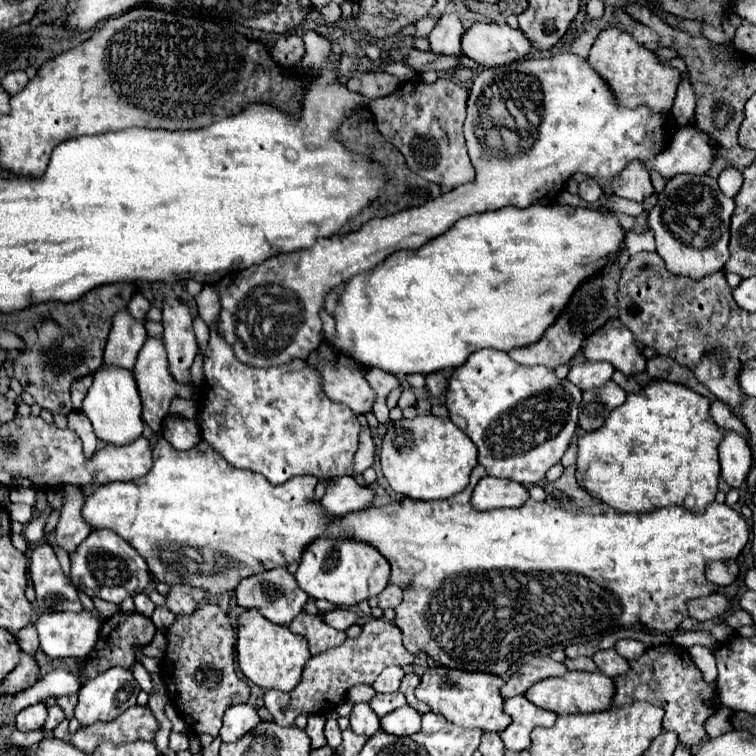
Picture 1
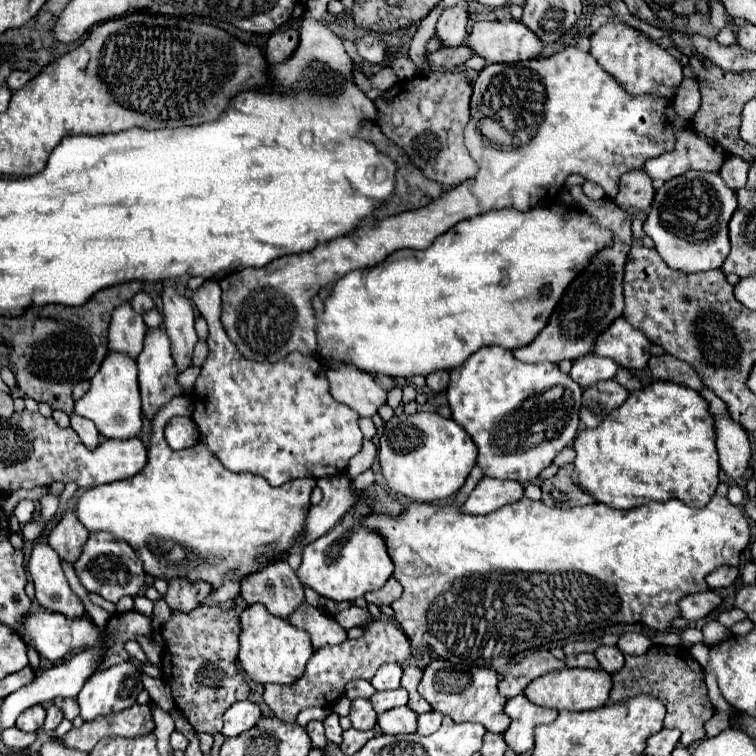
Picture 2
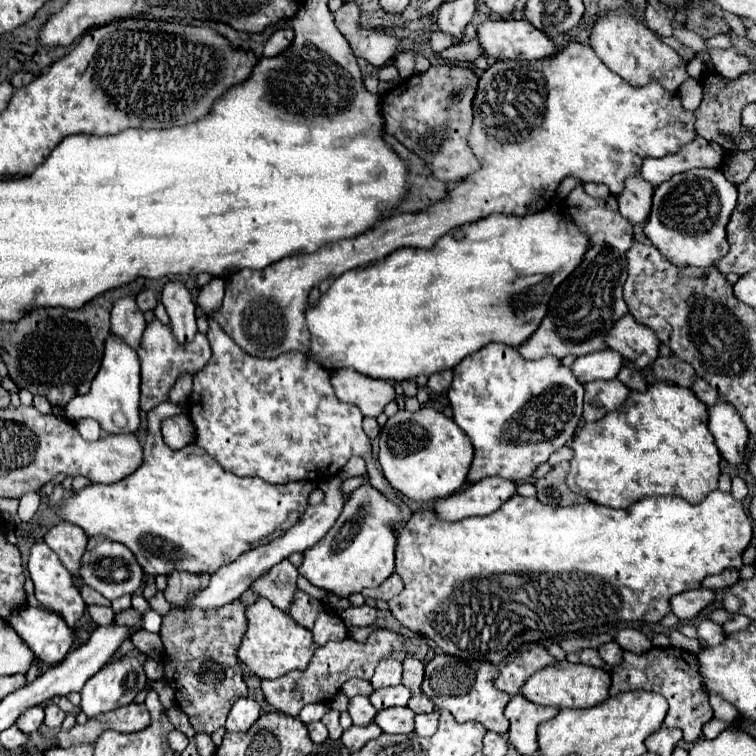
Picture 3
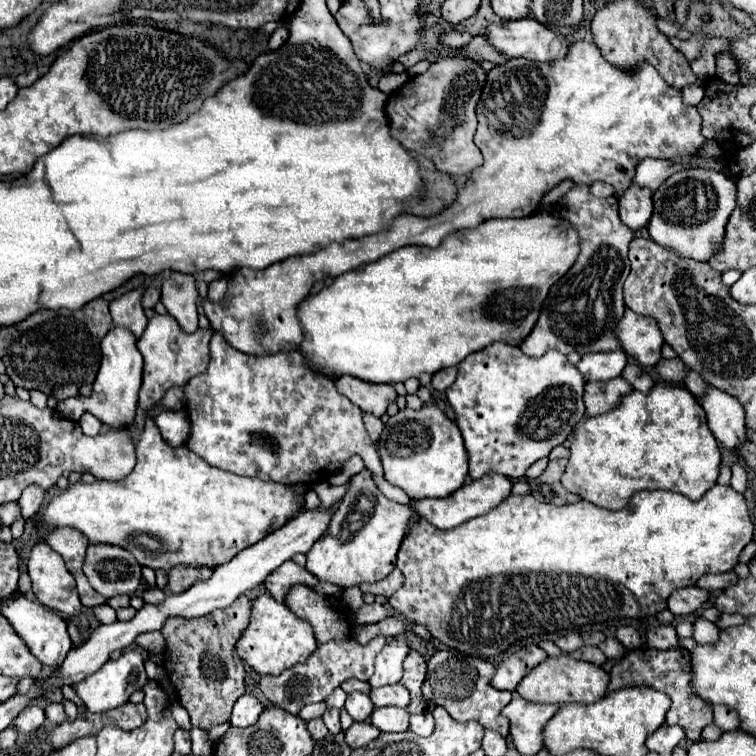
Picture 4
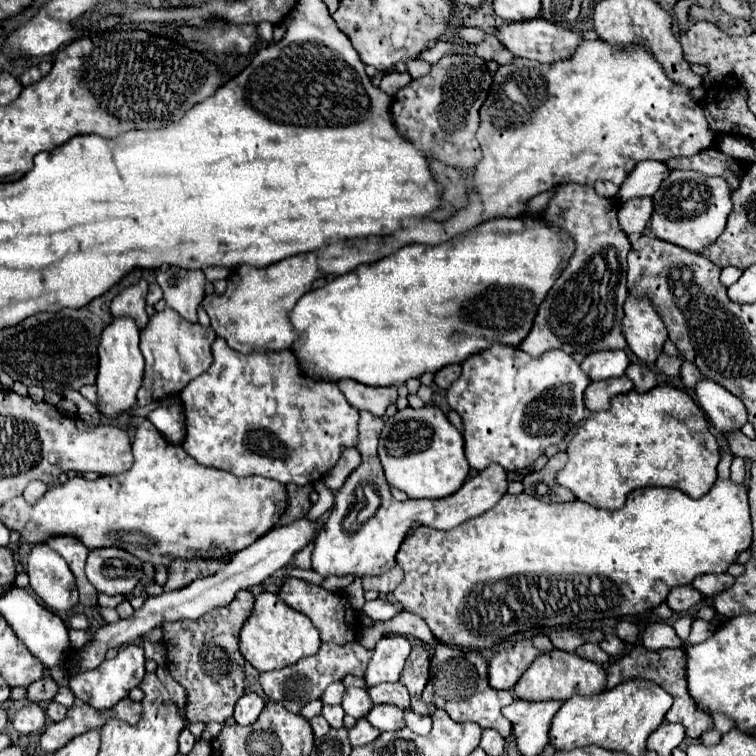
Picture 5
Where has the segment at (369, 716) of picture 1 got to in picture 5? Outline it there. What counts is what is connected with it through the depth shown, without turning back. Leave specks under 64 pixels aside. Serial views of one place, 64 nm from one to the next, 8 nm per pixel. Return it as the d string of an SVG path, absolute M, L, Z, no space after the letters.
M346 688L346 694L344 694L344 702L342 702L342 708L348 716L352 718L364 718L370 708L372 708L372 700L368 696L368 690L364 688Z

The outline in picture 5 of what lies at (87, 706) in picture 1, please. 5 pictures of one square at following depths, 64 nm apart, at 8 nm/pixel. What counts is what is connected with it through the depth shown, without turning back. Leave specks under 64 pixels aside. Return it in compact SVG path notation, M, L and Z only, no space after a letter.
M130 644L126 648L120 648L120 652L114 660L104 660L96 670L84 672L80 676L72 676L70 688L76 698L80 698L88 706L102 712L102 710L116 706L122 698L126 698L132 688L140 686L142 678L144 678L144 650L138 648L136 644Z

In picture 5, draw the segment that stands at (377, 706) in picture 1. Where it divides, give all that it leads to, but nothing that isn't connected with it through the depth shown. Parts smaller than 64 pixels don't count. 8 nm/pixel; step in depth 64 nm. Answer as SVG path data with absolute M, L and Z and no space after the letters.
M388 682L388 684L368 688L368 694L370 694L374 704L394 704L394 706L398 706L402 710L410 708L408 690L400 682L392 682L392 684Z

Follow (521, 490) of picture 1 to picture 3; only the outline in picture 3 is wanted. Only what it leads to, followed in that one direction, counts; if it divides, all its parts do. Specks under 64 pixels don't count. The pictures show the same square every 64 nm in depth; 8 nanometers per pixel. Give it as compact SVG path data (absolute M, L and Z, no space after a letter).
M484 478L474 482L460 494L454 494L446 500L436 502L436 514L442 520L456 522L470 516L486 516L498 510L506 500L516 494L516 484L510 480Z

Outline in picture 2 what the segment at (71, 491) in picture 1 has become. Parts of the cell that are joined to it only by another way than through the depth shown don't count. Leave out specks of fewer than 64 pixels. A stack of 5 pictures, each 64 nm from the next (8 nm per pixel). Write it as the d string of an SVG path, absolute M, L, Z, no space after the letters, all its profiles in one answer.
M68 510L62 520L54 526L54 530L48 536L48 544L58 552L58 556L70 564L76 562L76 556L80 556L82 546L86 544L90 532L84 528L84 524L76 518L74 510Z

